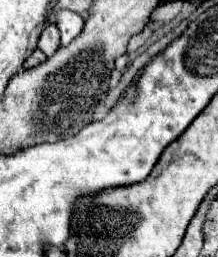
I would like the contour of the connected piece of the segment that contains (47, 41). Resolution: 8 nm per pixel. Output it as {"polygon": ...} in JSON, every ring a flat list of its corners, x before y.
{"polygon":[[48,25,42,35,40,35,40,41,38,41,38,49,44,51,48,57,60,47,60,31,56,25]]}

